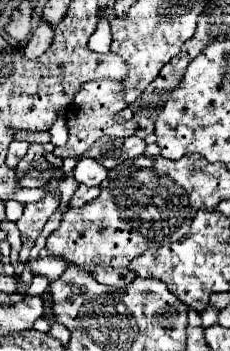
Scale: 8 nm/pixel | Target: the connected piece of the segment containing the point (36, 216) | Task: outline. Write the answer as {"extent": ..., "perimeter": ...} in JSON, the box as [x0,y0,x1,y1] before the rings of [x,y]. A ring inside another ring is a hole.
{"extent":[16,166,62,260],"perimeter":[[[48,166],[50,180],[44,184],[44,196],[38,202],[26,204],[22,218],[16,222],[20,234],[22,234],[22,250],[20,250],[20,260],[28,260],[28,254],[34,246],[34,240],[38,238],[40,230],[48,222],[48,218],[58,210],[60,206],[60,192],[52,192],[50,184],[56,180],[62,180],[62,170],[56,166]]]}

